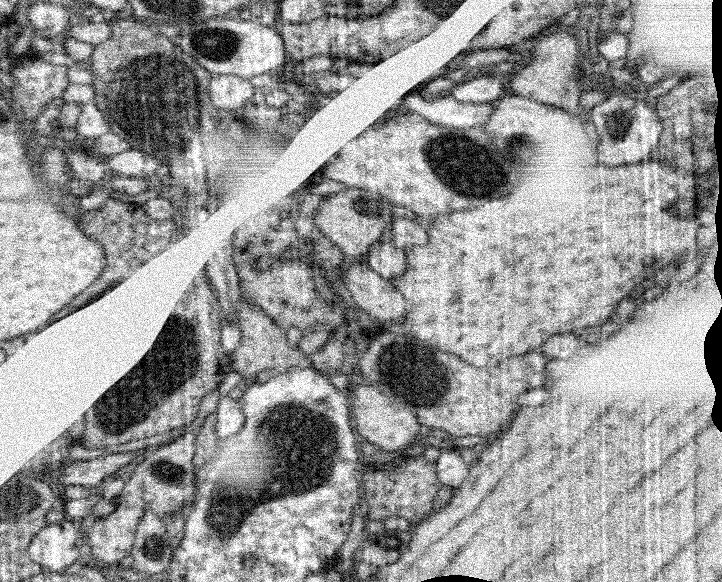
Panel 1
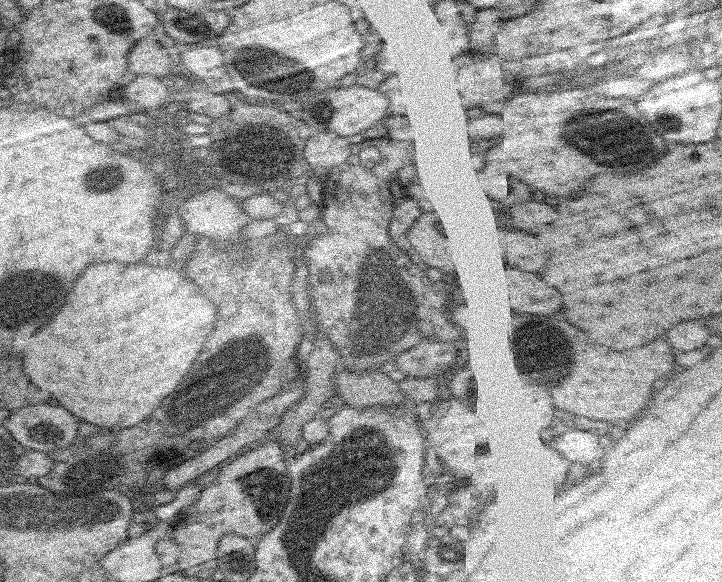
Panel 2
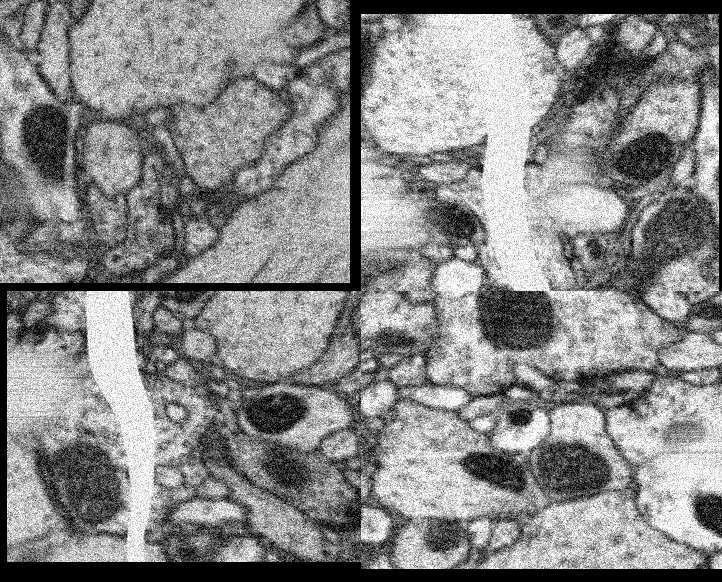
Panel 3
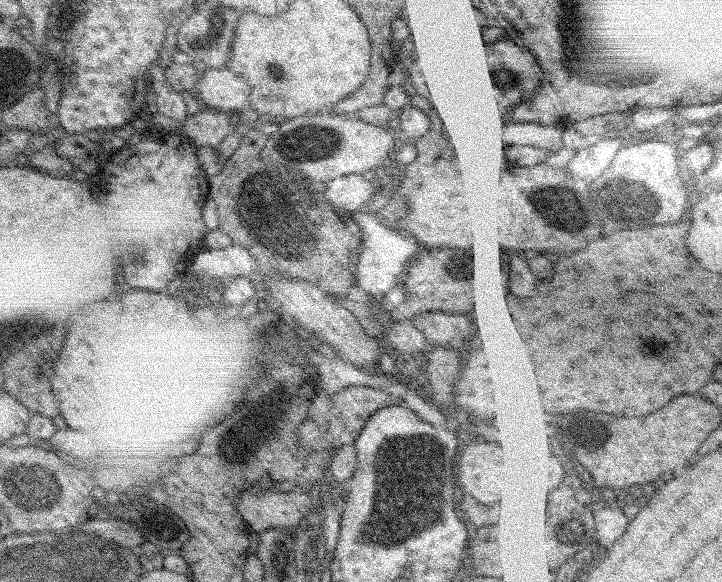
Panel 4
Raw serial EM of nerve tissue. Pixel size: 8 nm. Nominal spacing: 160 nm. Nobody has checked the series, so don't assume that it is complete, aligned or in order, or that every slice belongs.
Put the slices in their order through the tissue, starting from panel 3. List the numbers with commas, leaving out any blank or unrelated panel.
3, 4, 1, 2

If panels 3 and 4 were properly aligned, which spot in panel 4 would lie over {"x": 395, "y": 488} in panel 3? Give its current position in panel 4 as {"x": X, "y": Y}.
{"x": 402, "y": 224}

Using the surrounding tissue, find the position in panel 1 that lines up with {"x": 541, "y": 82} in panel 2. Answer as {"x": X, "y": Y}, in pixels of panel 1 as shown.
{"x": 425, "y": 100}

